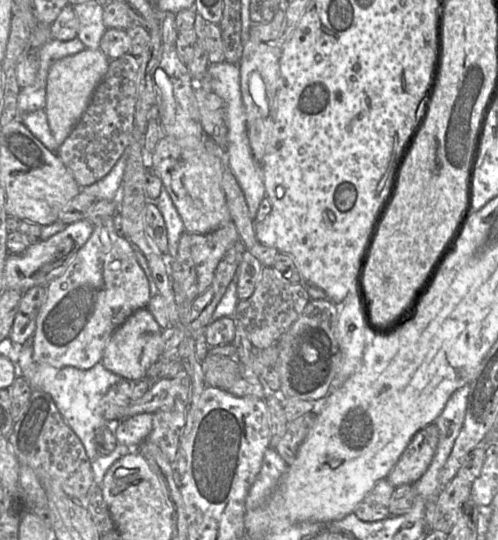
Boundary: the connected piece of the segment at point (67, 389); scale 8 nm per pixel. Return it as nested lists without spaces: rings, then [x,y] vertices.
[[[31,339],[19,347],[17,367],[19,373],[27,379],[32,390],[42,390],[48,393],[66,424],[80,439],[90,460],[99,456],[95,445],[95,433],[102,426],[107,425],[102,415],[101,400],[110,387],[118,383],[121,378],[107,370],[102,362],[90,369],[81,370],[75,367],[54,368],[50,365],[36,366],[33,359]]]

